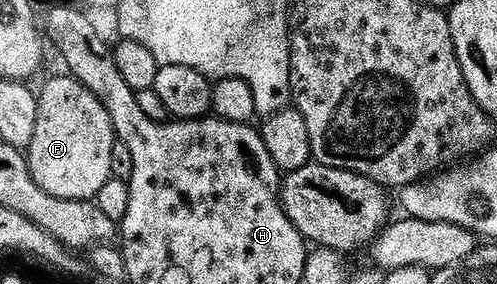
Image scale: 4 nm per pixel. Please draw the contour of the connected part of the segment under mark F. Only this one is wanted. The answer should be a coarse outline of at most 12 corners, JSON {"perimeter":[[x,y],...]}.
{"perimeter":[[74,78],[37,95],[30,174],[48,196],[85,202],[116,135]]}

